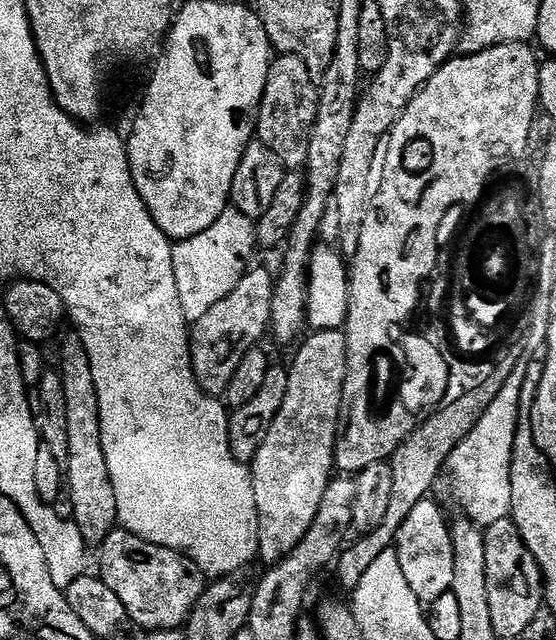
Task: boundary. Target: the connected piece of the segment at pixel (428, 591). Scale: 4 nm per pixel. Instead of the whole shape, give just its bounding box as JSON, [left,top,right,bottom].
[395,498,455,605]

